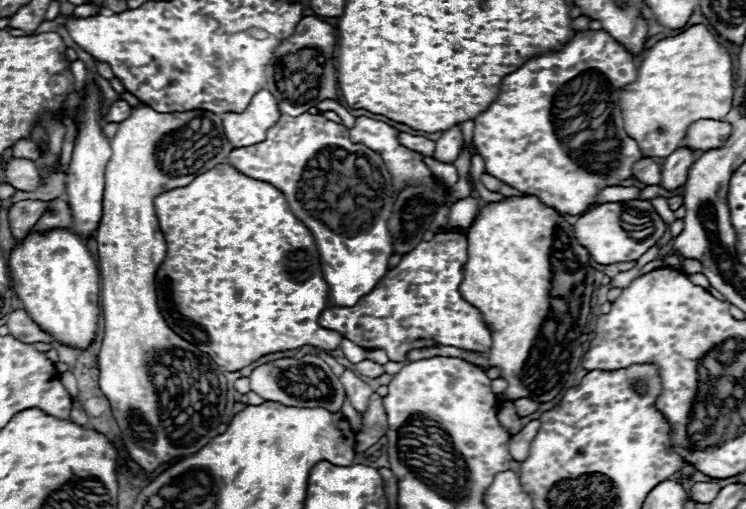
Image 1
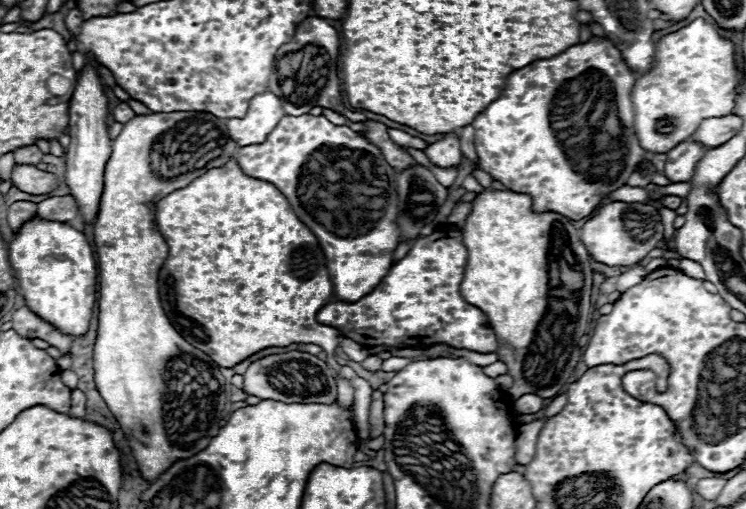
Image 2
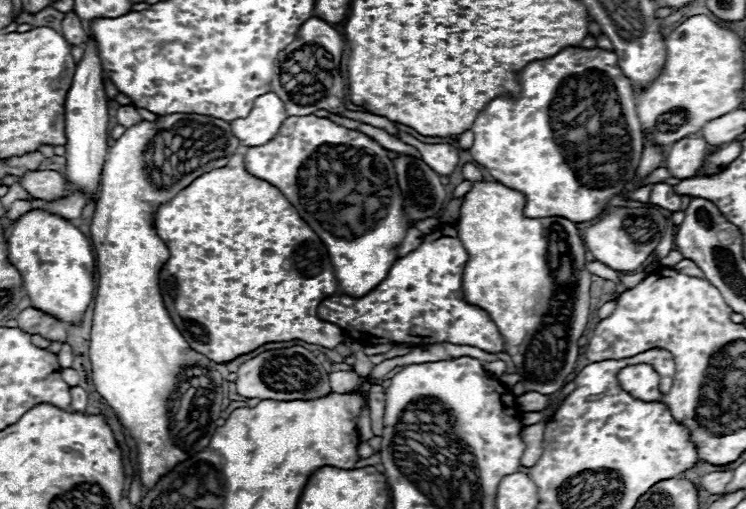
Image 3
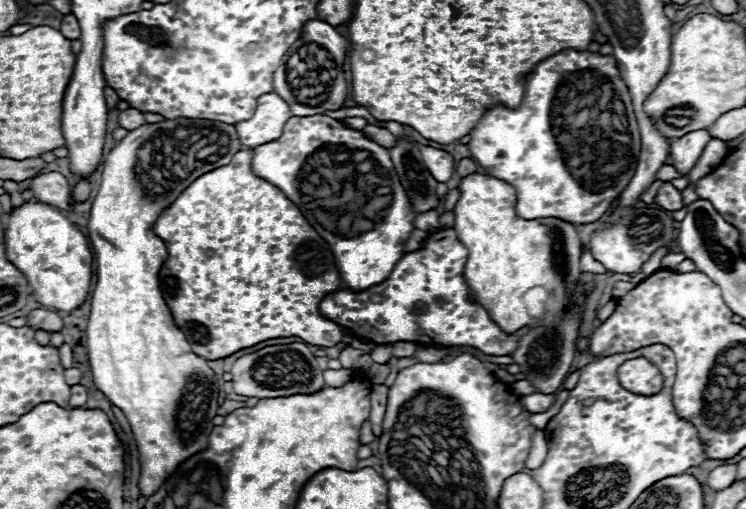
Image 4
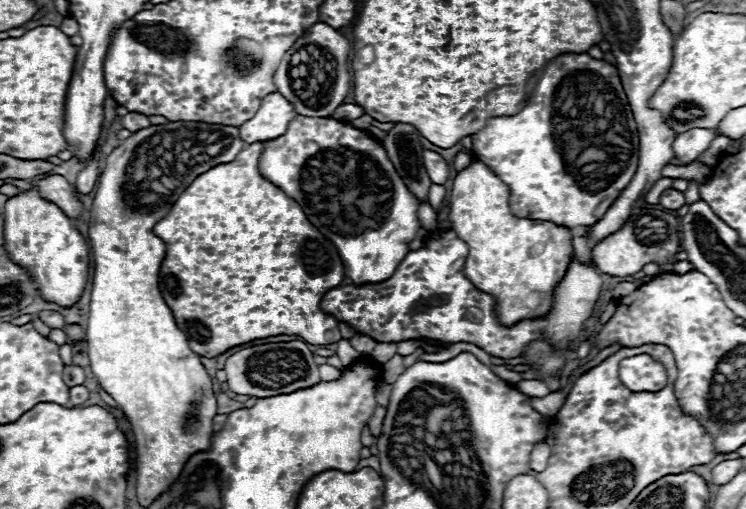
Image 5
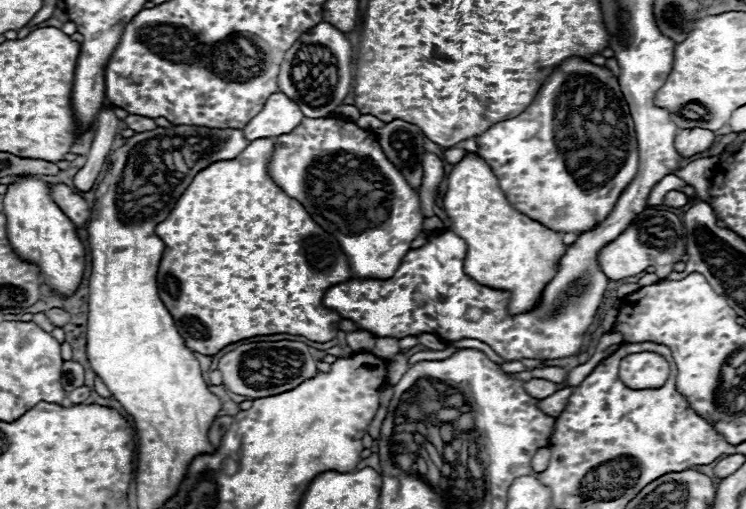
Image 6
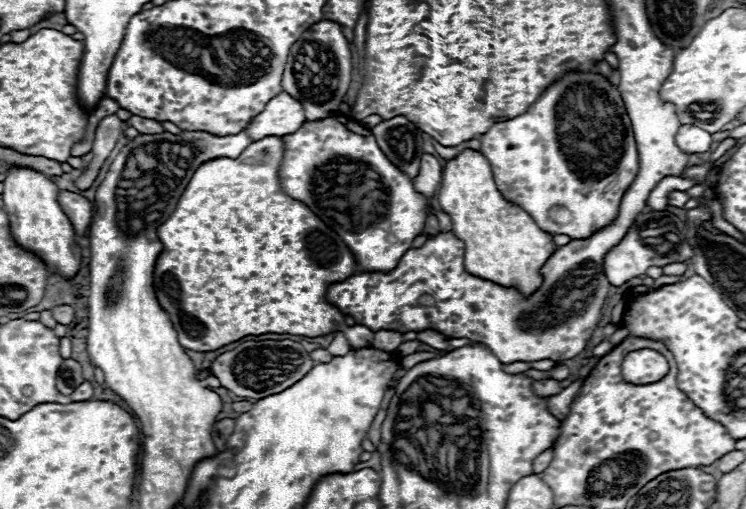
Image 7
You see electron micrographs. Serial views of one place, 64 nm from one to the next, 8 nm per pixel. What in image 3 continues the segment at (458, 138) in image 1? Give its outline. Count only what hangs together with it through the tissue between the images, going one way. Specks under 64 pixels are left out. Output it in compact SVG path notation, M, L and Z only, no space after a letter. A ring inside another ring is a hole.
M398 131L398 138L410 146L414 146L420 154L422 160L438 174L438 176L450 176L454 168L458 166L458 152L450 144L424 144L418 142L411 135Z

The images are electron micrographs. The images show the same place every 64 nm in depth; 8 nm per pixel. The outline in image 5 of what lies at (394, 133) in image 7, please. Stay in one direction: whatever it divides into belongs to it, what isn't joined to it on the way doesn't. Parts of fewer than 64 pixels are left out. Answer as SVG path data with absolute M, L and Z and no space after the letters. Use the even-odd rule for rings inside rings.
M396 122L394 128L386 132L386 138L382 138L380 144L388 152L388 158L400 172L408 190L418 200L426 200L432 182L422 164L424 146L418 140L418 130L412 124Z

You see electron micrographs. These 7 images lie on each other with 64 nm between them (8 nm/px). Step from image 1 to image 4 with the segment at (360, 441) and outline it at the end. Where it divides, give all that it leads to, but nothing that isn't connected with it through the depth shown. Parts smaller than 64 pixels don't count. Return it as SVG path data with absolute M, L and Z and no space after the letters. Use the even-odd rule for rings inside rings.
M374 384L370 400L372 400L372 412L370 412L372 432L376 436L380 436L382 434L382 420L384 420L384 414L386 414L386 402L388 402L388 386Z

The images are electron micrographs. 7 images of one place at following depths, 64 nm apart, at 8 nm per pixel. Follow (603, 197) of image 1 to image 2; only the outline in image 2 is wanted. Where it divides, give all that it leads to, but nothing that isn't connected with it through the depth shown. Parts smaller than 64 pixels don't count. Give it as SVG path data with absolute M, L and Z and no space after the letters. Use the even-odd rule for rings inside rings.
M618 188L616 192L612 192L608 198L612 200L620 200L620 202L632 202L632 200L648 200L648 190L646 188Z

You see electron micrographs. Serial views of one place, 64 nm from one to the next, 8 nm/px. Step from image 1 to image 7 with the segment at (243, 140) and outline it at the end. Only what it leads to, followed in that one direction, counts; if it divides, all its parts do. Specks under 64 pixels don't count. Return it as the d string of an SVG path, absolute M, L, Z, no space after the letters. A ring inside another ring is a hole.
M280 92L266 104L264 112L260 112L260 116L250 122L246 132L252 140L266 136L286 136L296 132L304 122L306 118L302 104L286 92Z

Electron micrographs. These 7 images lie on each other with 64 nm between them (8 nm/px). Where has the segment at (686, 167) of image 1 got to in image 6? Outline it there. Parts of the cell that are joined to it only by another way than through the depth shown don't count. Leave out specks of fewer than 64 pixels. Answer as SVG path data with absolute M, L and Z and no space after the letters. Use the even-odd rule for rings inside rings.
M682 128L676 134L676 150L684 156L690 158L694 154L700 154L704 150L708 150L714 142L714 132L704 130L704 128Z

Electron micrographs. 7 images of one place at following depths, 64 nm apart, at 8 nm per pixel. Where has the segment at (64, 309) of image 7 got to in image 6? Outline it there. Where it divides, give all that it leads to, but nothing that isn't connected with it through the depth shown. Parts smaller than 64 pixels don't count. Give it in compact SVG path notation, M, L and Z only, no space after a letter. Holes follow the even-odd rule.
M52 308L52 310L46 312L46 316L48 316L48 318L52 320L52 324L56 324L56 326L64 326L64 324L70 322L70 314L68 314L66 310L62 310L62 308Z

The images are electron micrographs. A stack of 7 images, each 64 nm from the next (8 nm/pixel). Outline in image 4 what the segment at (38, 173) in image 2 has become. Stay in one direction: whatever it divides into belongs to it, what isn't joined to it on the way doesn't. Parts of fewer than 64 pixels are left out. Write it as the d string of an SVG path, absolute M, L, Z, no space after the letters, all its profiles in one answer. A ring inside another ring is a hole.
M48 172L36 178L30 178L28 182L30 182L30 188L34 190L34 196L40 202L58 206L64 212L72 210L72 188L62 174Z

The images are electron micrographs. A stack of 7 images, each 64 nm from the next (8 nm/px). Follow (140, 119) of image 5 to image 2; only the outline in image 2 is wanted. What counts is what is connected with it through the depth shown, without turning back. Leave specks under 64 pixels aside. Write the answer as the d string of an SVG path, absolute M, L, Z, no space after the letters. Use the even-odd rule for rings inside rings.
M122 102L122 104L118 104L114 108L114 120L120 122L120 124L126 124L128 120L132 120L132 116L136 116L136 114L134 114L134 110L126 102Z

